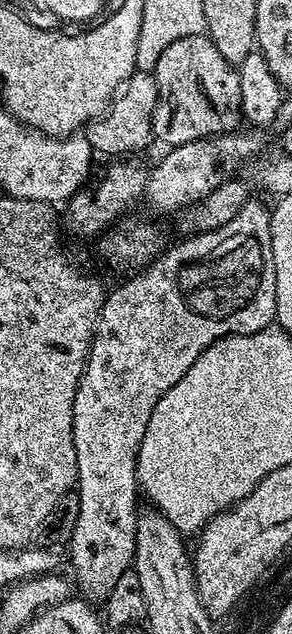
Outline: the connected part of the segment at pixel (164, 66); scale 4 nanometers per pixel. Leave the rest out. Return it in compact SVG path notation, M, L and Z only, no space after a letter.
M206 34L183 37L173 41L161 53L153 72L159 86L159 100L155 110L153 135L156 140L167 143L168 148L180 147L189 141L209 139L212 135L226 135L234 132L241 123L242 97L239 84L239 72L221 53L217 53L217 45L208 39Z

